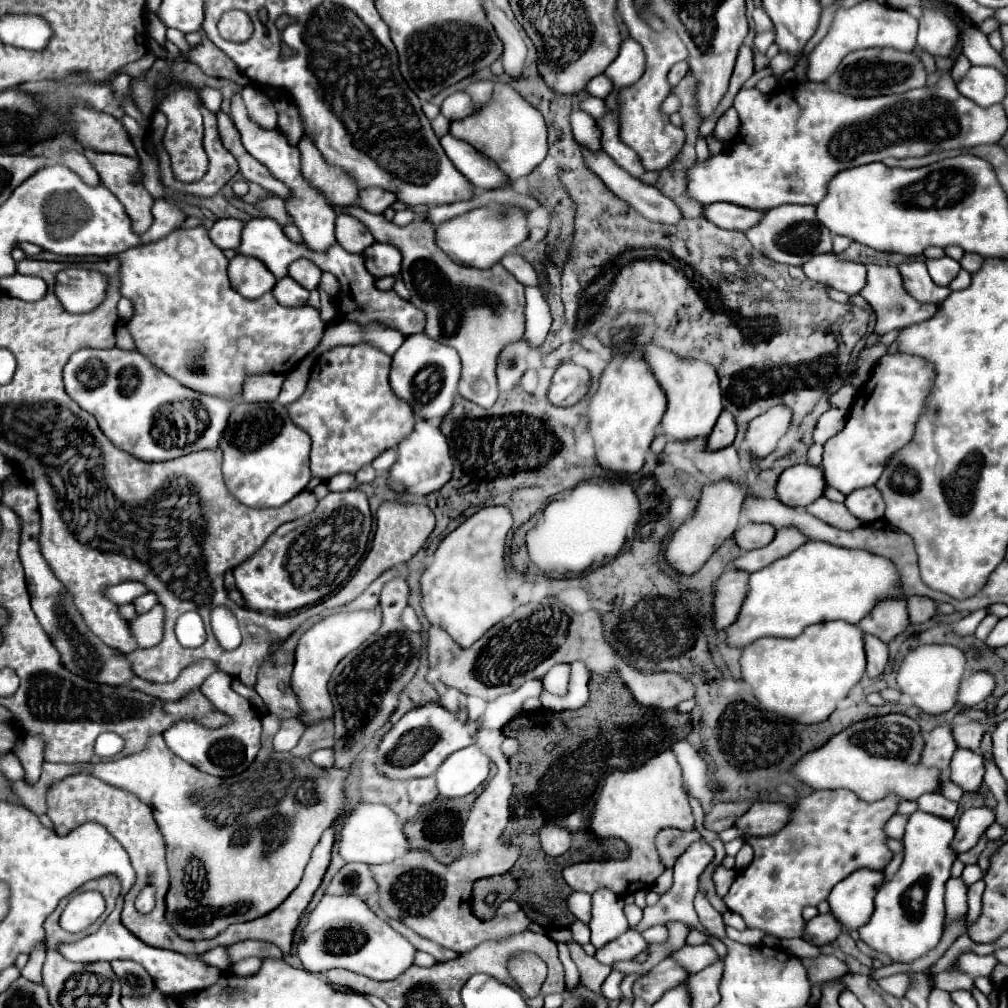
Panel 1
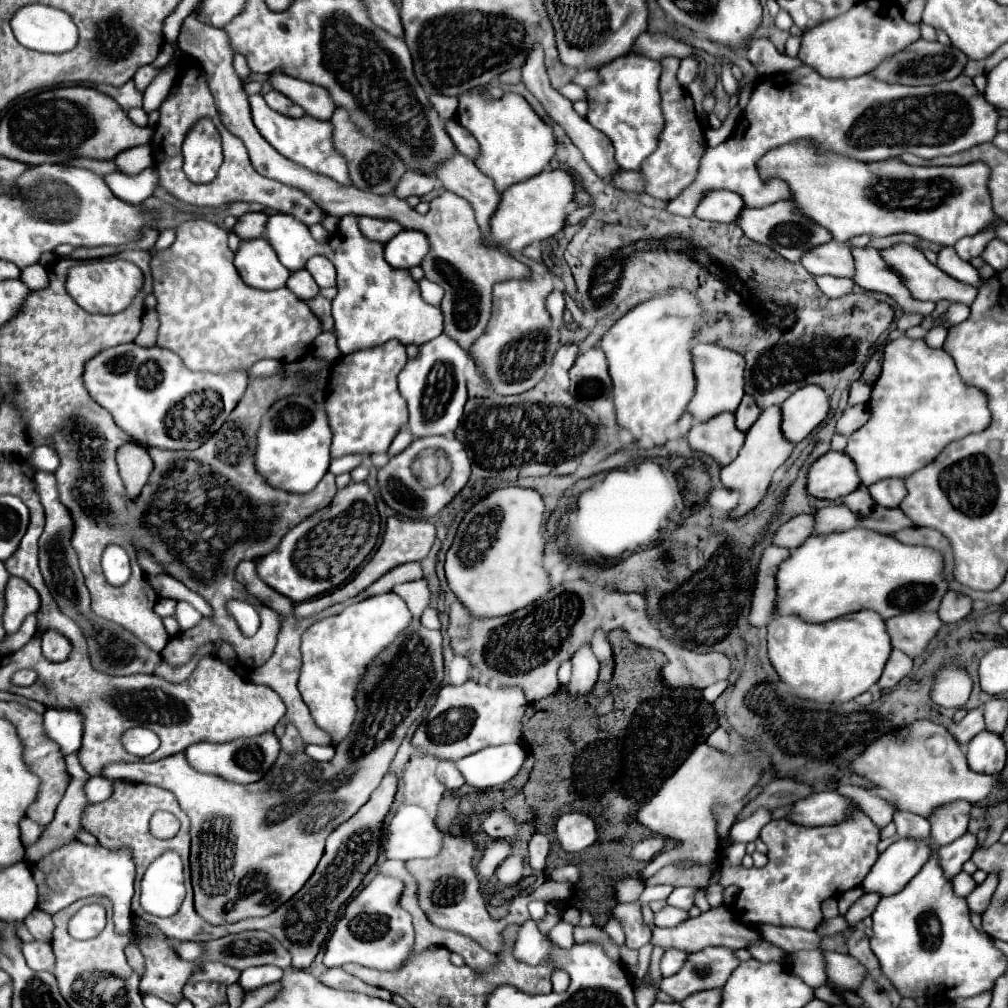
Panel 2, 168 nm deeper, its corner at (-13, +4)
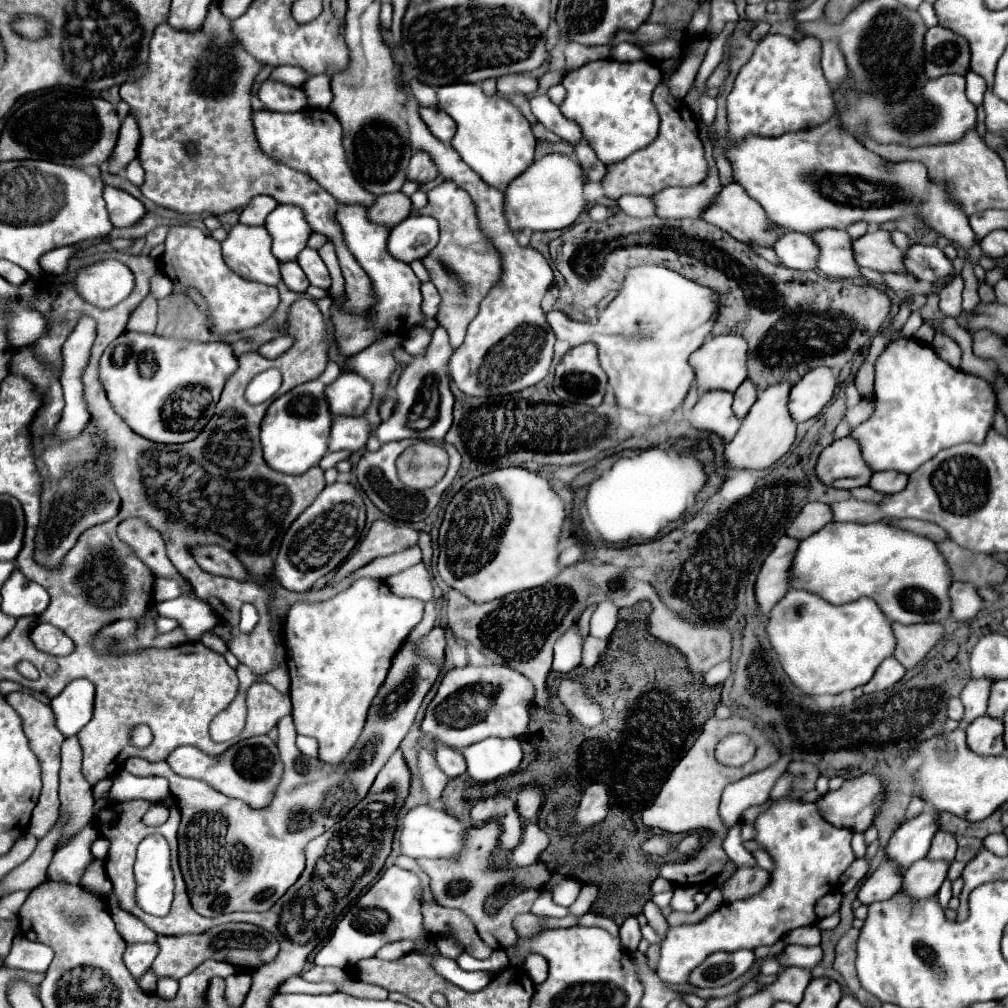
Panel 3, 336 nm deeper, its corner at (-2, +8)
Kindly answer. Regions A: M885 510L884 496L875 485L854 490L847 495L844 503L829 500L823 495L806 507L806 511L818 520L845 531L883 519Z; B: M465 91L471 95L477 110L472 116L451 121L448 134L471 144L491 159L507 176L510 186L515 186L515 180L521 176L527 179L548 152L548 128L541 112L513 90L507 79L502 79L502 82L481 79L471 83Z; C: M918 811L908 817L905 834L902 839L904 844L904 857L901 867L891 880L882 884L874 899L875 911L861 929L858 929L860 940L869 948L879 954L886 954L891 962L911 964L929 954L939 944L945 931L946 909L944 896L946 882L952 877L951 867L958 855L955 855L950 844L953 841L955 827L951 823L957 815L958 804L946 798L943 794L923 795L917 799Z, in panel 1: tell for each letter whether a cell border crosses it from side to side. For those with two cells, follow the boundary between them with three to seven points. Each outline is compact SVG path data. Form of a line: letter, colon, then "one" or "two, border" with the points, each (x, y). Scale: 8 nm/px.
A: two, border (844, 503), (854, 515), (864, 522)
B: two, border (495, 80), (490, 99), (477, 110)
C: two, border (918, 811), (924, 811), (950, 821)

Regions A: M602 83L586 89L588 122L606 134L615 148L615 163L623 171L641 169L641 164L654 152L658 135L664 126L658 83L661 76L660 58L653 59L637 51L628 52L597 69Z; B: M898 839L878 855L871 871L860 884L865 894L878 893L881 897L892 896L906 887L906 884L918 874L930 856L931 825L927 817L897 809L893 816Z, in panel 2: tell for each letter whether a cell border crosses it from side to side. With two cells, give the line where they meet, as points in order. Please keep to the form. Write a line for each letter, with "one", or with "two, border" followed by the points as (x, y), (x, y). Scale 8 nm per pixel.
A: one
B: two, border (898, 838), (914, 839), (930, 839)

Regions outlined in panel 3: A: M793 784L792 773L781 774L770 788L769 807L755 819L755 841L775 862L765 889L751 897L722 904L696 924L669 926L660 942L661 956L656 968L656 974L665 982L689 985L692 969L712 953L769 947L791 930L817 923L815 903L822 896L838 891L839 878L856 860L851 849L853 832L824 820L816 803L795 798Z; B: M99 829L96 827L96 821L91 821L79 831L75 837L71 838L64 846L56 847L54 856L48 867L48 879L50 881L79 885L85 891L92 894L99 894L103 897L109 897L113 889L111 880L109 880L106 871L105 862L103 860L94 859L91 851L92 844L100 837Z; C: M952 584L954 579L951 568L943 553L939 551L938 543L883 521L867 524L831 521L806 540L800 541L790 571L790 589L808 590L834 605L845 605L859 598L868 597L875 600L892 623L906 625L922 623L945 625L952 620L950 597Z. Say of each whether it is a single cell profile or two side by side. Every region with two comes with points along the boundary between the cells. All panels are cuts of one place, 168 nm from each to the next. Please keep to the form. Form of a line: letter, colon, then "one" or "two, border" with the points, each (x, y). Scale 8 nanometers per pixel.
A: one
B: two, border (93, 858), (79, 877), (78, 884)
C: one

